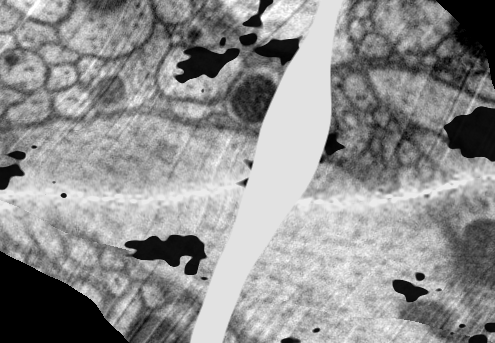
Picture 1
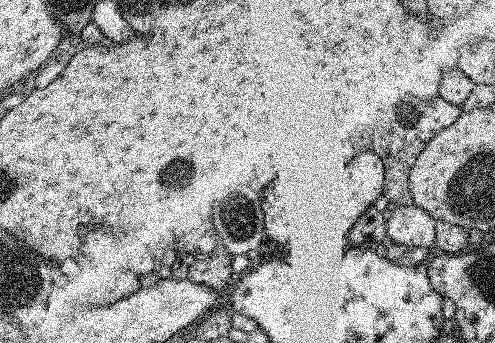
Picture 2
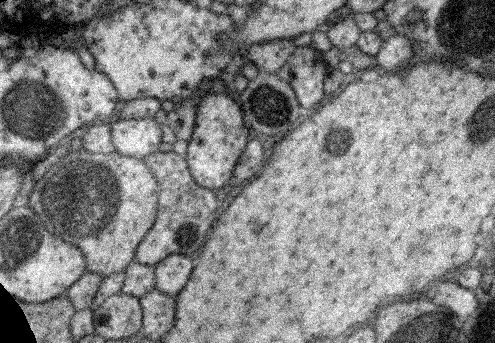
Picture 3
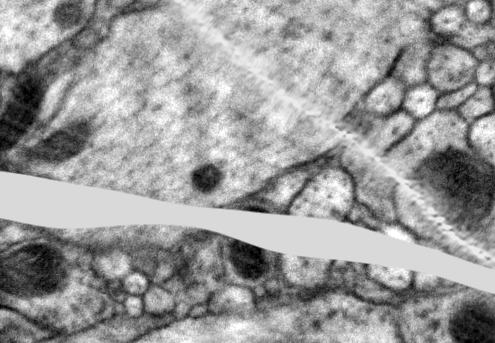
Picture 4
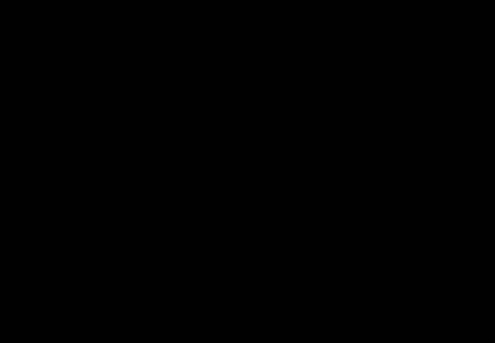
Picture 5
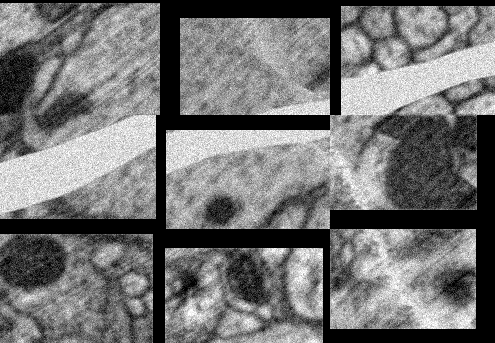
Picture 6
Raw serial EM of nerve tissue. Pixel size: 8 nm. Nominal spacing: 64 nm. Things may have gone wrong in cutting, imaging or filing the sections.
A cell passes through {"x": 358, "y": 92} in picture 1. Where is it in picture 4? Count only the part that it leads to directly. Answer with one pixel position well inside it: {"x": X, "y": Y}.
{"x": 234, "y": 298}

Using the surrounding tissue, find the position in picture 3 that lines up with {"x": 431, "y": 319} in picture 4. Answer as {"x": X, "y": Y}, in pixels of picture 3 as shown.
{"x": 80, "y": 102}

